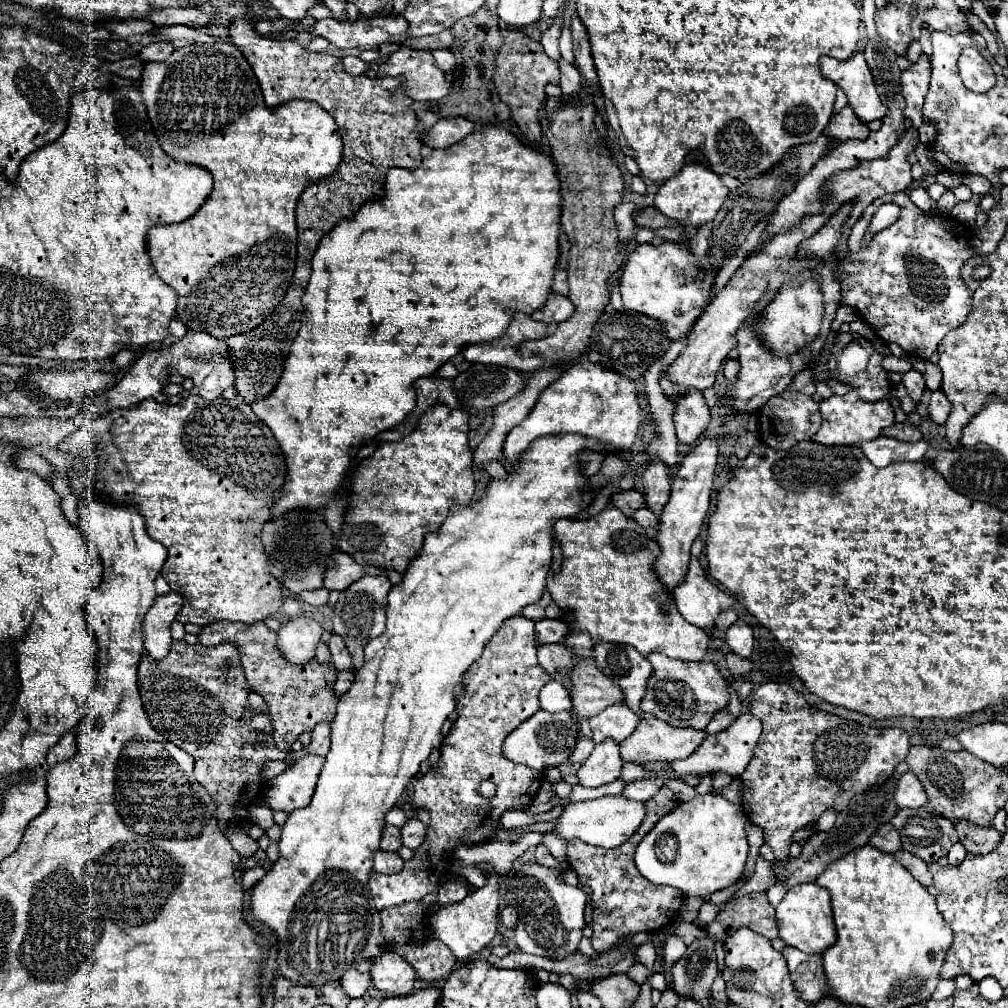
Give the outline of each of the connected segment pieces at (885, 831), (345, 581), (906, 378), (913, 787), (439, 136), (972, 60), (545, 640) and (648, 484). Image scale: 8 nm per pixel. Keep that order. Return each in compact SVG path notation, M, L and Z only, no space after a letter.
M887 822L881 828L877 828L877 832L871 836L869 840L871 846L879 848L881 852L897 852L901 848L901 840L899 840L899 832Z
M341 550L333 552L333 560L335 560L335 566L325 572L325 582L323 582L325 588L329 588L329 590L345 590L367 574L379 576L385 572L383 568L377 568L377 566L357 564L353 560L353 556L349 556L347 552L341 552Z
M911 368L909 372L905 372L905 374L903 374L903 386L907 388L909 396L911 396L915 402L919 402L919 400L923 398L925 382L923 382L923 376L921 376L915 368Z
M911 772L903 774L897 780L897 788L895 788L895 796L893 798L895 798L895 804L899 808L921 808L927 802L923 784Z
M463 116L443 118L429 132L423 132L423 142L433 148L447 148L463 140L473 130L475 130L475 124L471 120L465 120Z
M965 48L959 57L959 74L967 88L985 92L995 84L995 72L983 54L975 48Z
M541 618L535 622L535 636L539 644L553 644L553 642L563 642L563 636L567 632L567 624L563 620L553 620L553 618Z
M663 462L647 464L647 466L643 466L641 478L643 478L645 502L655 512L655 516L661 518L663 506L667 504L669 492L671 492L671 478L667 472L667 466Z

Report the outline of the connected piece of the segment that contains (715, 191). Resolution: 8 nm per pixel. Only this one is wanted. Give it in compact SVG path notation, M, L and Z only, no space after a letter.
M689 162L681 168L681 172L677 172L675 176L671 176L669 180L665 180L661 184L661 188L655 194L653 206L657 210L661 210L665 216L679 220L681 226L699 228L715 218L715 214L721 208L721 204L725 202L727 194L729 194L729 188L711 168L707 168L699 162Z

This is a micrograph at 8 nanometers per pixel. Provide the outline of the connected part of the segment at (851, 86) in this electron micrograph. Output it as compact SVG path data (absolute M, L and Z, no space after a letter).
M855 52L849 60L833 60L831 56L821 56L819 66L825 78L835 80L845 90L849 106L863 122L885 116L887 108L881 104L873 74L863 52Z

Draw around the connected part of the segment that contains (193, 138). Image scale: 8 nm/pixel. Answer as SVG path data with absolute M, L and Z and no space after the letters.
M227 40L187 44L165 62L145 62L141 92L161 148L171 158L203 166L213 174L211 196L193 216L181 224L153 226L147 232L151 262L161 280L177 292L177 320L189 330L203 330L221 340L251 332L281 304L293 282L295 204L305 186L337 170L343 152L339 126L313 100L287 100L285 106L267 108L251 66Z

